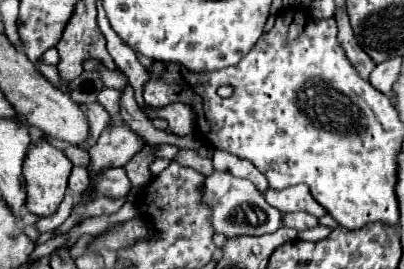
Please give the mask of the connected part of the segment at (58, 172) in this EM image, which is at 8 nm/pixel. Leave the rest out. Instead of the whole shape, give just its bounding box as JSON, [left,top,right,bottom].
[24,140,72,216]

